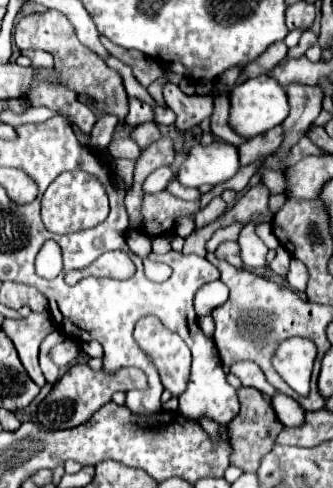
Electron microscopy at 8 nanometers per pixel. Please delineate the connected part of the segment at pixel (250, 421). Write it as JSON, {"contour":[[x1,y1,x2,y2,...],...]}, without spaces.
{"contour":[[241,386,237,388,237,396,239,396,239,404,241,404,241,410,239,414,225,426,223,430,223,436,227,438,229,446,231,446,231,464,233,466,239,466,243,472,255,472,255,468,259,468,259,460,263,454,271,452,279,432,285,428,273,406,271,406,271,400,265,398,263,392,259,392,257,388,247,388,247,386]]}

